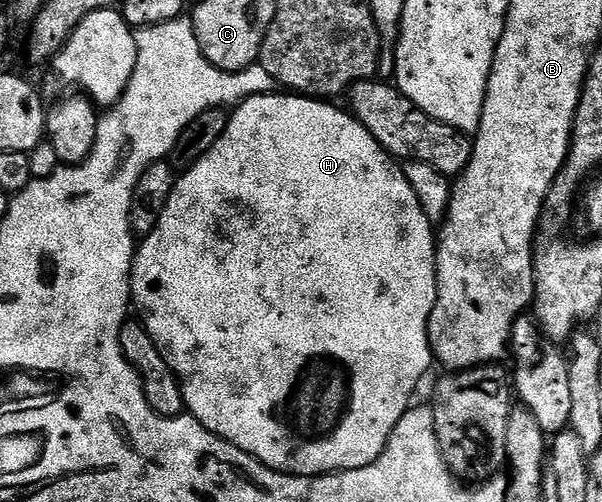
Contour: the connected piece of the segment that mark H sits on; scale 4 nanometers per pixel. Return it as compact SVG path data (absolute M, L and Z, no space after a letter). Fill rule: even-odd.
M273 93L270 95L254 95L251 99L245 99L231 112L226 133L210 145L210 149L205 153L193 167L188 168L177 178L174 189L170 193L170 201L166 201L166 209L158 217L158 225L149 235L143 236L139 240L132 257L132 301L131 306L138 314L139 322L144 324L146 333L154 337L154 345L158 345L158 353L170 365L170 369L180 380L180 388L184 394L184 405L187 414L192 415L210 433L222 437L230 445L242 449L252 459L257 459L265 469L278 471L281 475L330 475L337 471L353 471L362 469L370 465L386 449L390 433L402 421L402 417L413 406L412 394L416 391L416 386L424 379L424 374L428 371L428 366L433 366L434 356L432 347L428 343L428 322L430 313L434 309L436 300L436 249L438 246L437 236L434 234L434 224L422 213L422 205L410 189L410 181L406 181L404 168L397 160L389 155L388 150L370 132L356 120L356 116L347 110L339 111L328 101L321 101L316 97L305 97L300 93Z

